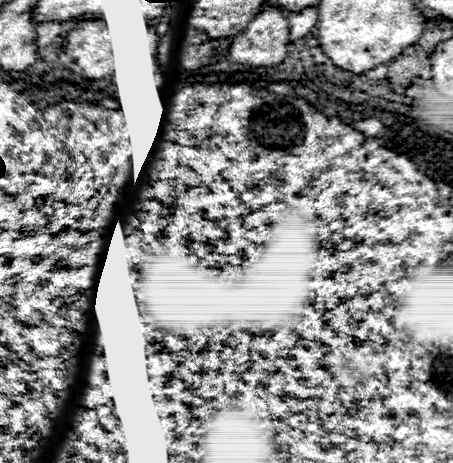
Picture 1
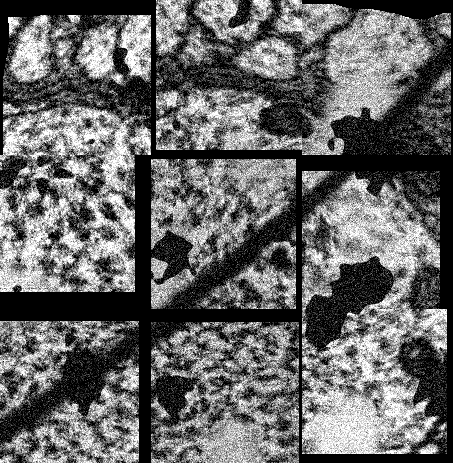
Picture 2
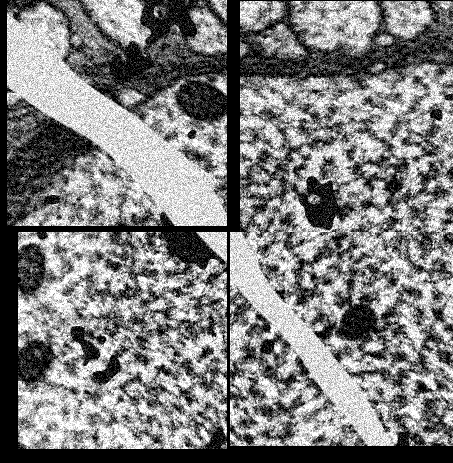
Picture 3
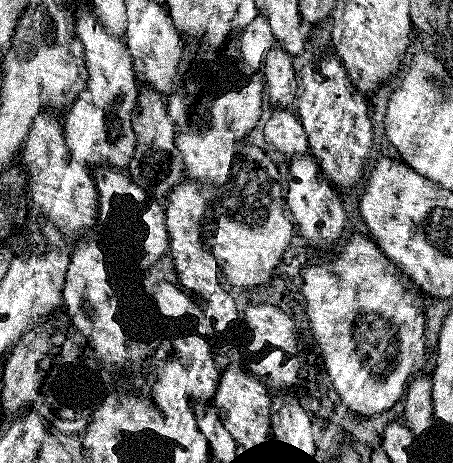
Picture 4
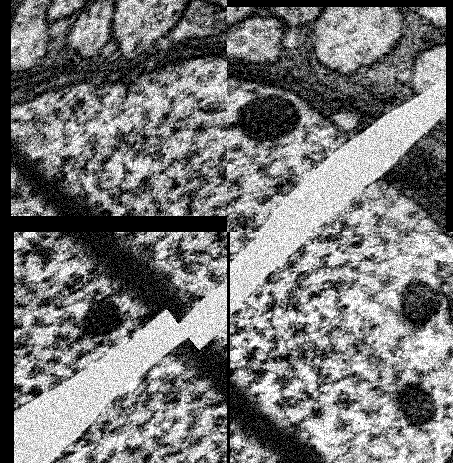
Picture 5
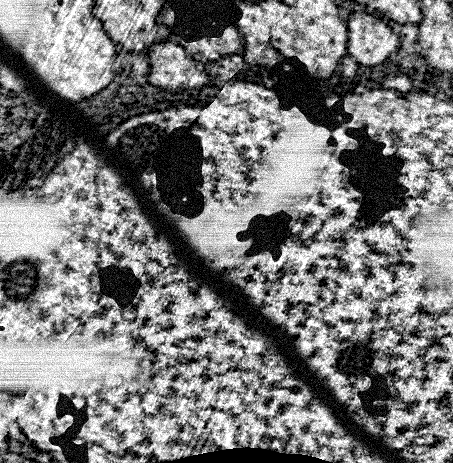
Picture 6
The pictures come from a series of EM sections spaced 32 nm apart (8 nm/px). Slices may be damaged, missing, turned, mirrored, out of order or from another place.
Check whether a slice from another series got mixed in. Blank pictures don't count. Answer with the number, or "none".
4

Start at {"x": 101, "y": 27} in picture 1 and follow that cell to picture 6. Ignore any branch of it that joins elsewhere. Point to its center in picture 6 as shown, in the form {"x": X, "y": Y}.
{"x": 371, "y": 44}

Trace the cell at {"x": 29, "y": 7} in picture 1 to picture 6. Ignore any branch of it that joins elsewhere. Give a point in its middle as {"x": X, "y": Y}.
{"x": 441, "y": 38}

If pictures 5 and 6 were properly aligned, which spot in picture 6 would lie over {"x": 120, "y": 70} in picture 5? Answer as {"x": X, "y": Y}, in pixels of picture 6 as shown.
{"x": 333, "y": 85}

